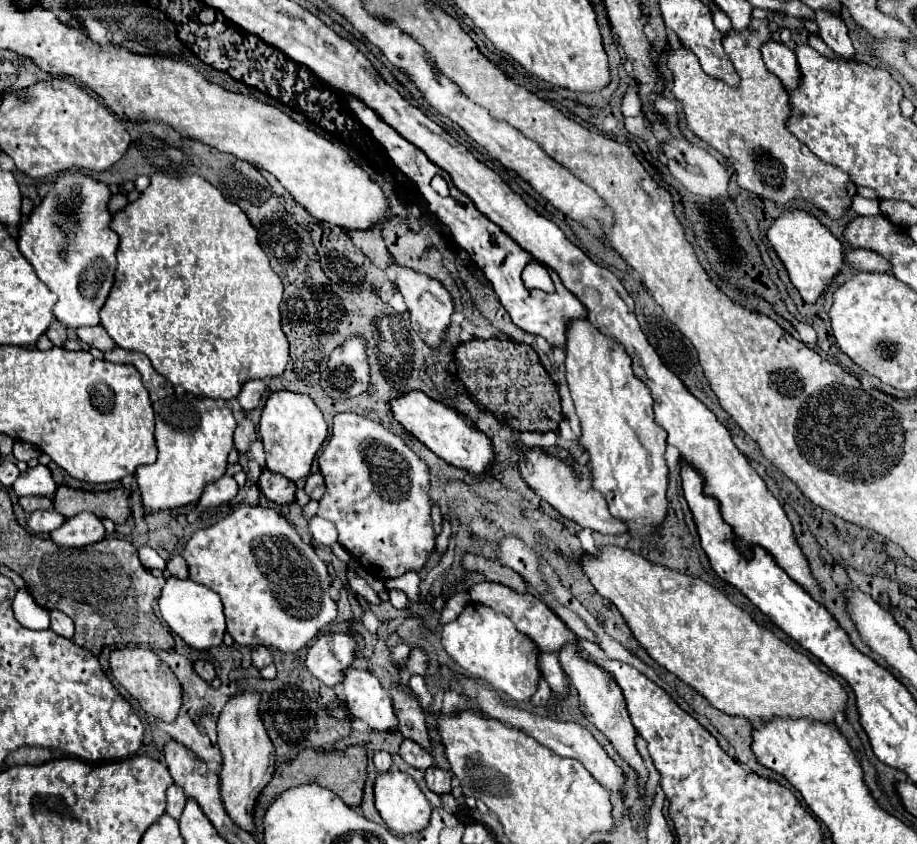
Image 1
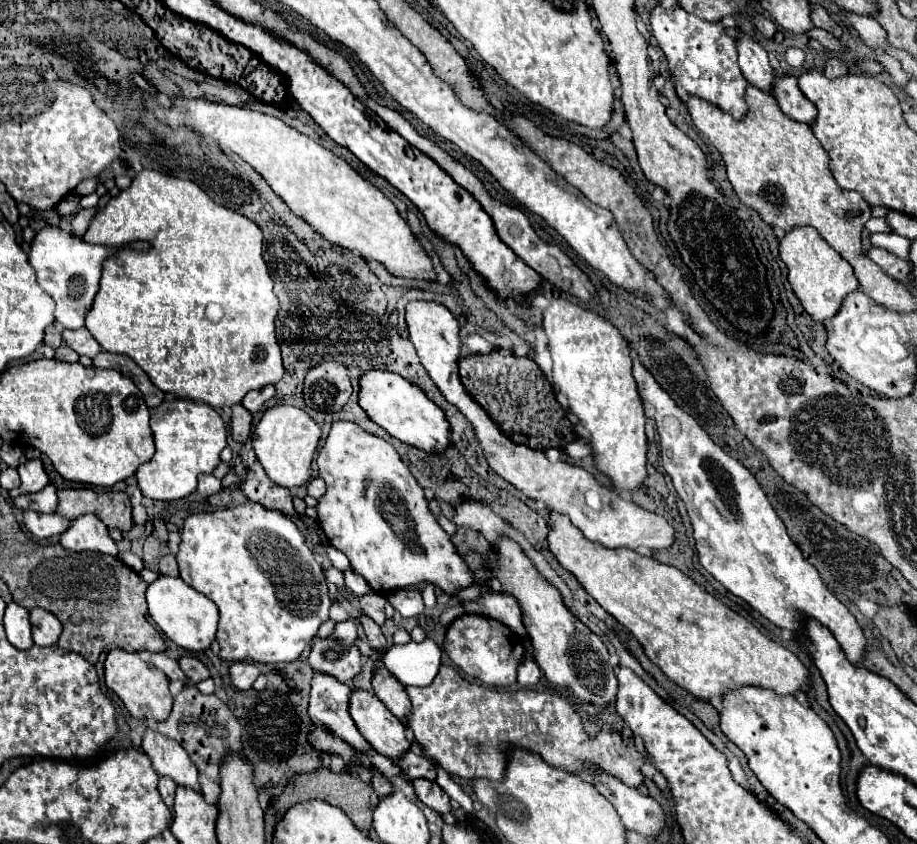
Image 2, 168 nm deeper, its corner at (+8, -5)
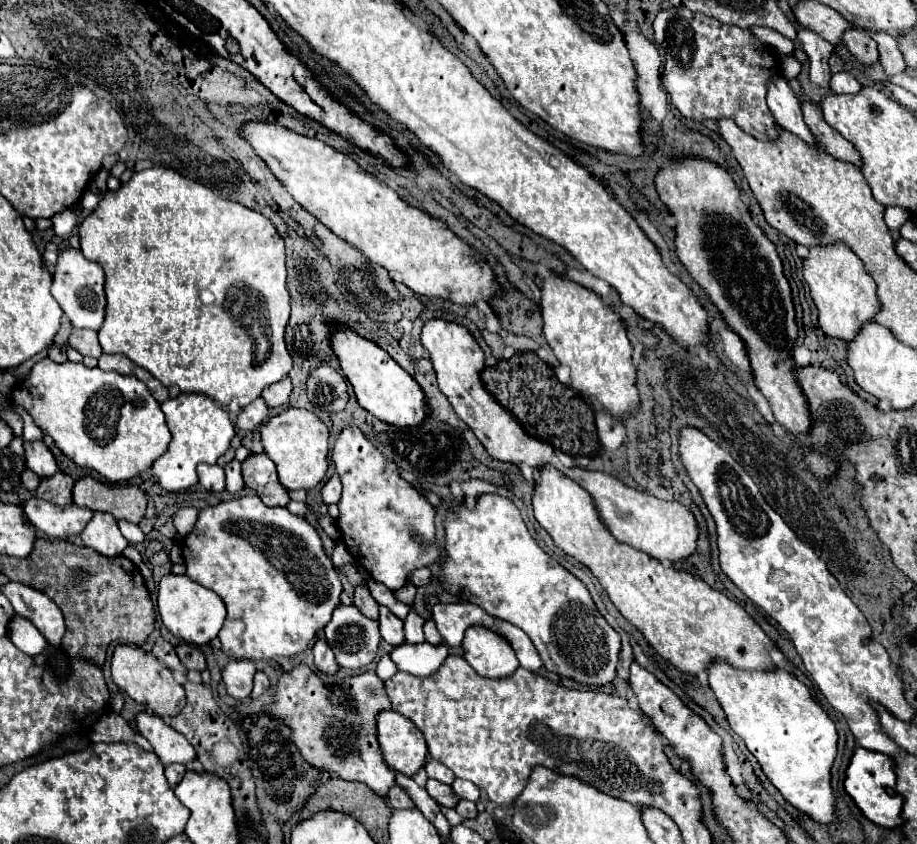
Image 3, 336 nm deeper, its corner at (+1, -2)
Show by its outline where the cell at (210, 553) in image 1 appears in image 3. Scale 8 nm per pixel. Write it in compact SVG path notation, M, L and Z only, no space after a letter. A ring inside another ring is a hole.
M243 496L201 510L195 528L183 538L181 548L187 576L217 592L227 604L227 618L219 640L229 658L263 660L303 652L311 638L327 626L333 610L339 606L341 578L323 552L317 530L303 516L291 514L287 508L265 506L259 496Z

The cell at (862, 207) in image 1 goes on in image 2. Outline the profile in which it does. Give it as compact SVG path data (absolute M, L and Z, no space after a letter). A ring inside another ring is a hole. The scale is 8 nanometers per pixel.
M870 217L864 227L866 227L870 233L876 233L876 231L892 231L892 229L888 227L888 223L886 223L884 217Z

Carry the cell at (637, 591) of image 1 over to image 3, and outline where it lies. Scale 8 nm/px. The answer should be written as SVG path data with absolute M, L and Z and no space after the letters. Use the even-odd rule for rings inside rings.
M543 466L539 470L539 484L535 484L533 488L533 510L535 510L535 520L551 534L553 542L563 552L583 562L593 572L593 576L597 576L597 580L609 594L611 602L617 606L617 610L647 638L647 642L655 648L655 652L661 658L665 658L681 672L695 676L697 672L703 672L709 666L709 662L717 658L725 658L729 660L731 666L743 670L775 668L771 656L765 650L767 644L773 644L773 640L753 622L753 618L735 600L729 600L723 592L709 588L703 580L693 578L687 572L675 570L671 566L667 568L659 560L653 560L647 554L617 542L613 534L609 534L607 526L601 524L599 510L589 492L571 478L567 478L565 474L561 474L555 466Z

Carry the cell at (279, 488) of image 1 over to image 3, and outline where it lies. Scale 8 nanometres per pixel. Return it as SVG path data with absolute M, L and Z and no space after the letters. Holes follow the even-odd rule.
M251 454L241 462L245 486L253 488L265 506L287 506L287 490L279 484L275 464L265 454Z

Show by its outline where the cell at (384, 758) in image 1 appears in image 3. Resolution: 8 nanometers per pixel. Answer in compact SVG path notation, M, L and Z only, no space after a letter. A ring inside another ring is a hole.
M393 786L391 790L389 790L389 798L387 798L387 804L391 806L391 808L415 808L415 804L413 804L413 800L407 796L407 792L401 788L401 786Z

